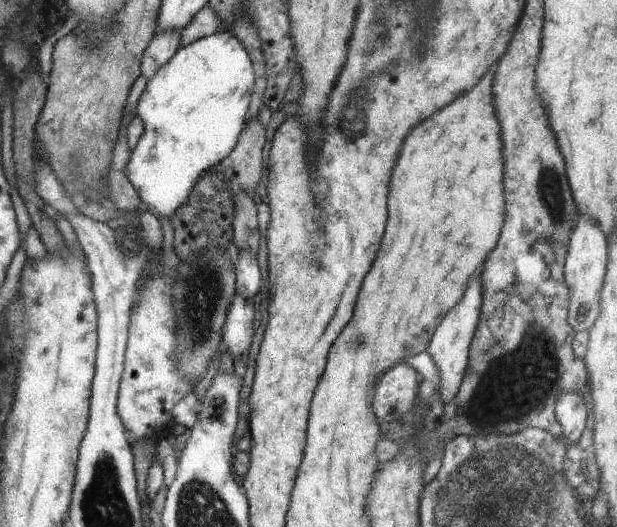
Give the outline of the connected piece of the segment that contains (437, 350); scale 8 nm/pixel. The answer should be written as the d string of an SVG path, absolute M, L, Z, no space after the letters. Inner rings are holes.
M472 277L462 301L444 317L444 321L438 325L438 329L436 329L436 333L434 333L434 337L430 341L428 353L436 364L438 375L440 375L440 384L436 392L440 395L442 403L448 403L448 401L452 401L456 397L456 393L460 389L460 383L464 379L464 371L468 367L470 342L472 341L472 336L475 335L476 326L480 319L481 293L480 279Z

